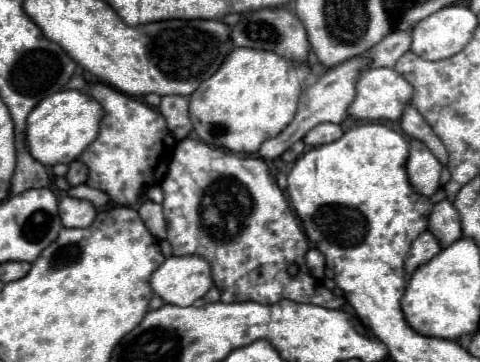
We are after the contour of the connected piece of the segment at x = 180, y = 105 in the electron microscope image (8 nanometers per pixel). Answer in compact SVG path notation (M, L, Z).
M164 96L158 110L166 118L168 130L174 134L176 140L184 140L190 134L192 124L188 118L188 98L186 96Z

